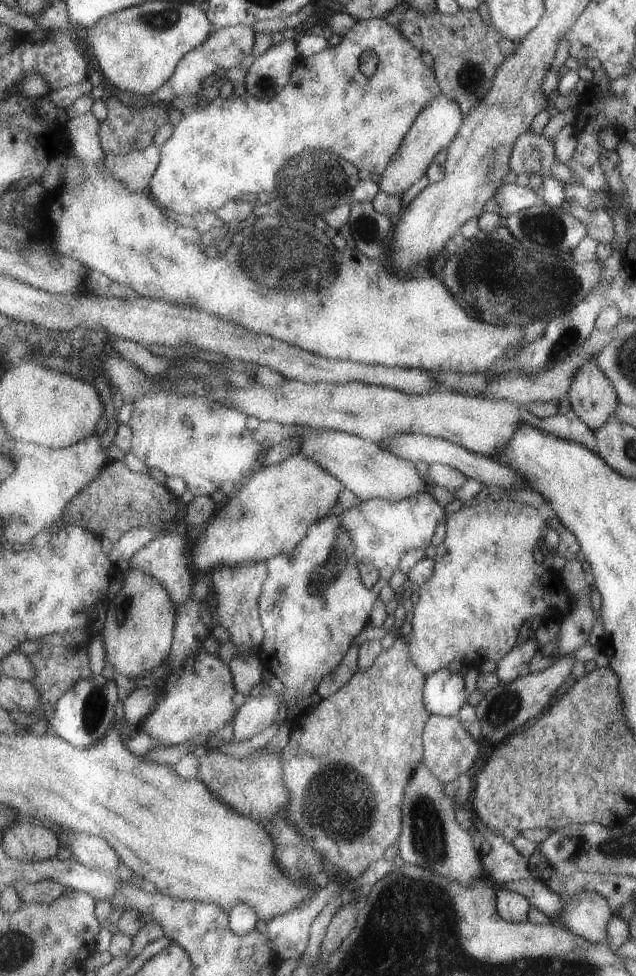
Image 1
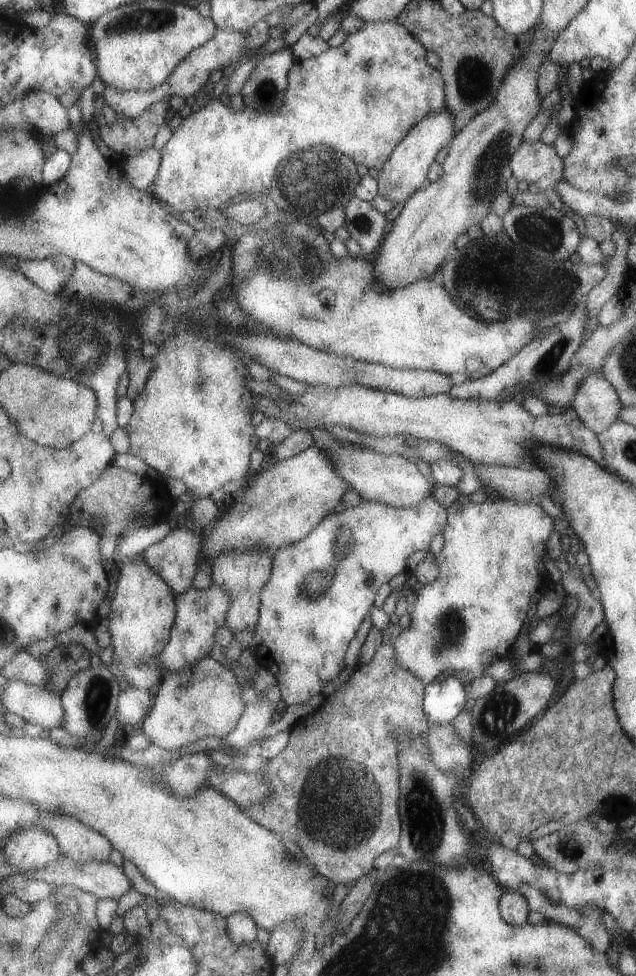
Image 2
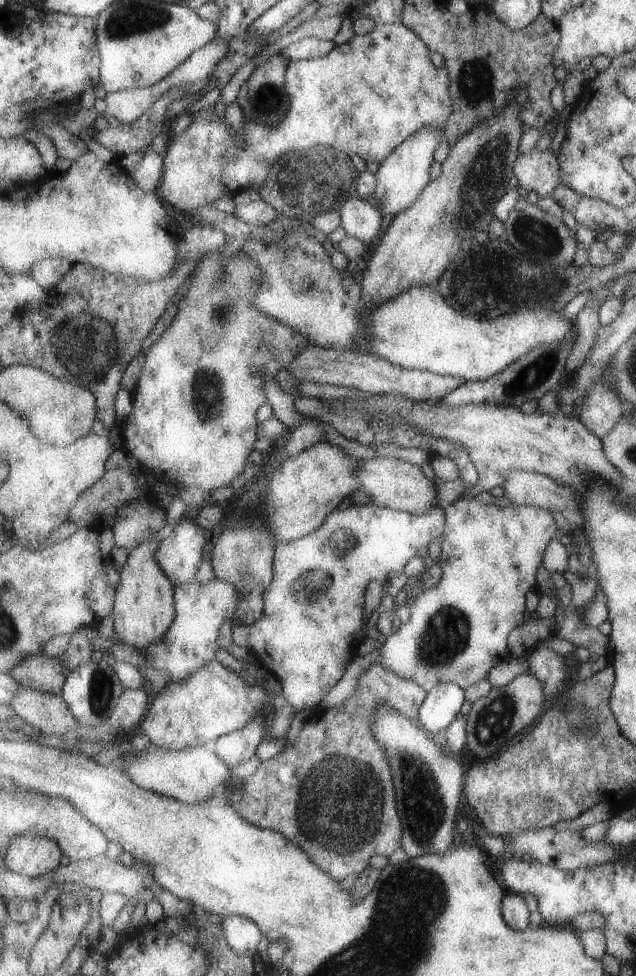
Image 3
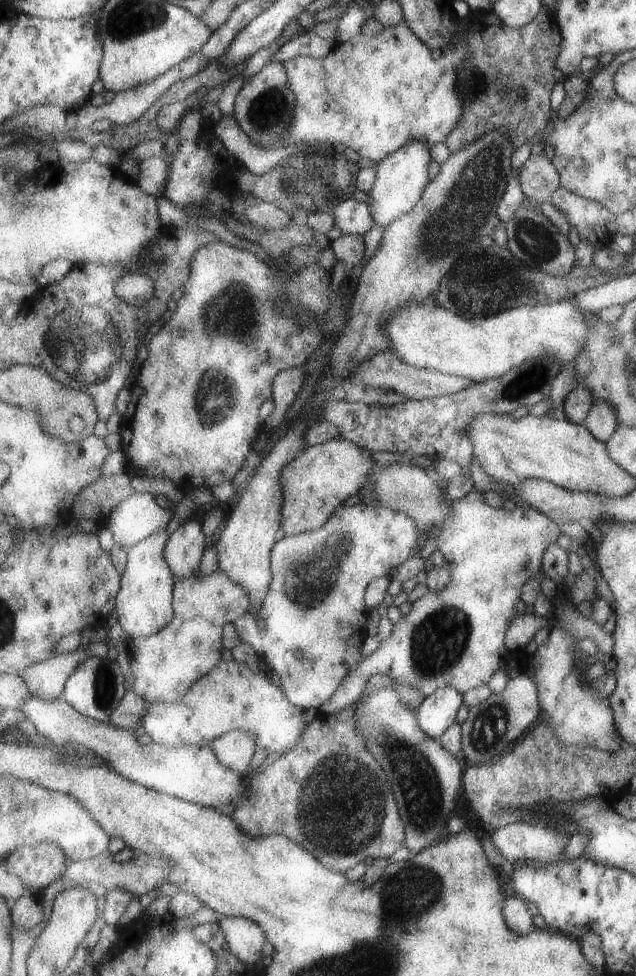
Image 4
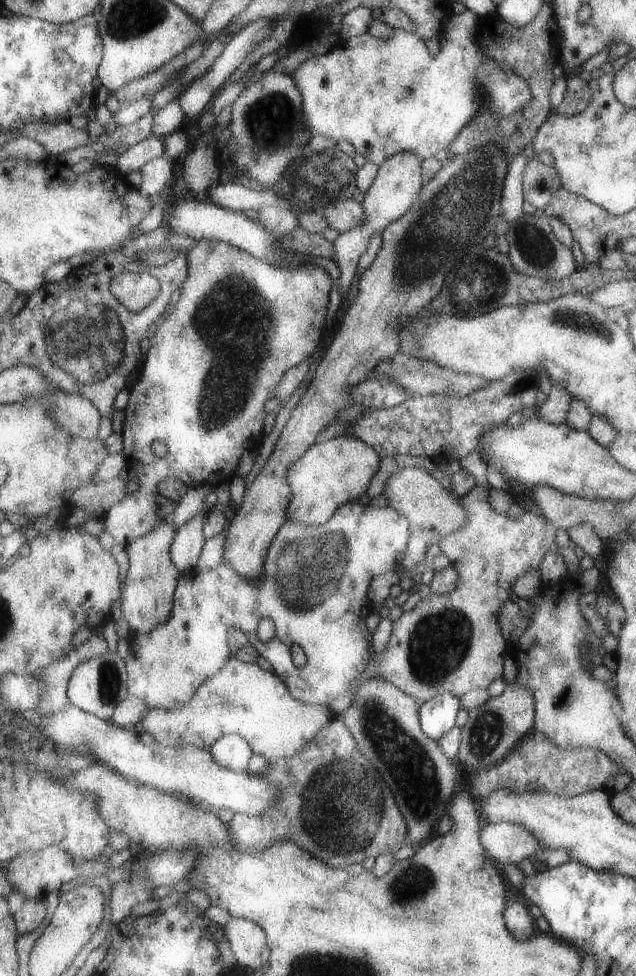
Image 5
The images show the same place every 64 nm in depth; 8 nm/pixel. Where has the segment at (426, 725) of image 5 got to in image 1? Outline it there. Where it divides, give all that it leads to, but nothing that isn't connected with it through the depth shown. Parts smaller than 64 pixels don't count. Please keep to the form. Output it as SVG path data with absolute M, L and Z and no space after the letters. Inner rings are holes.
M443 668L429 676L425 688L425 706L433 716L457 718L467 706L465 678L457 668Z

